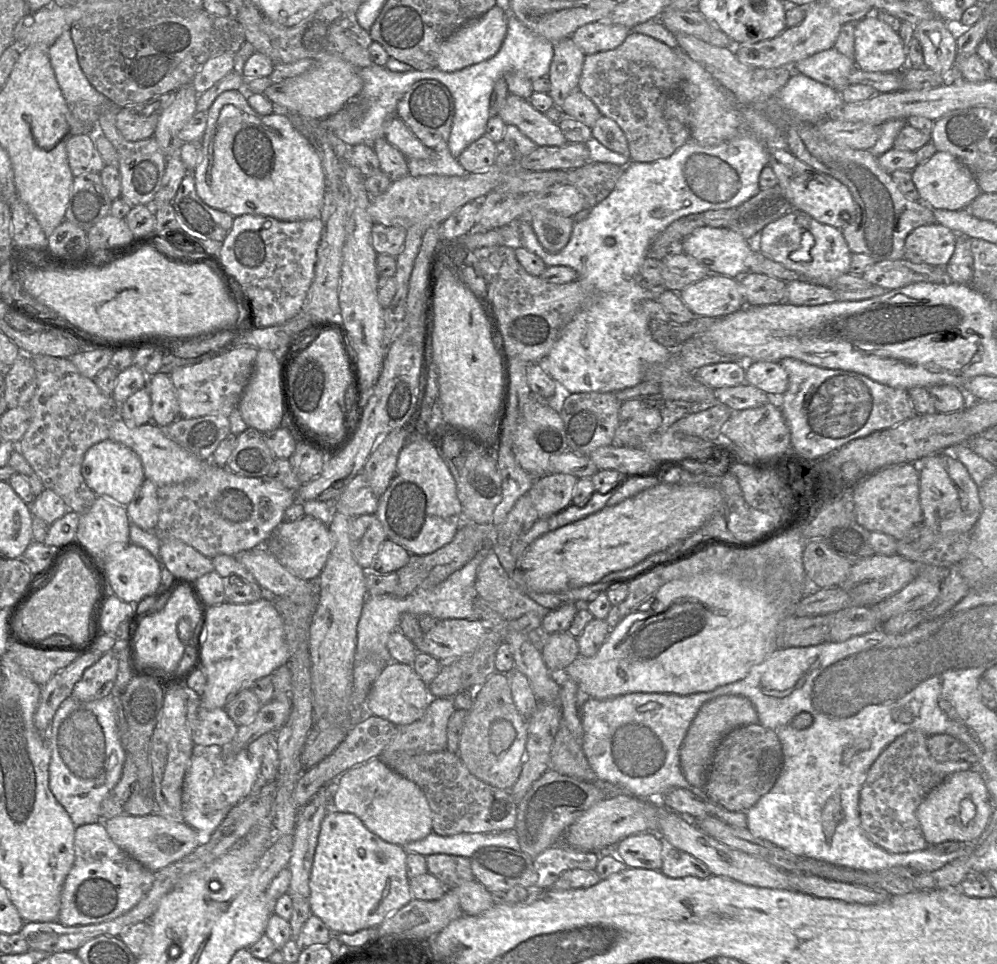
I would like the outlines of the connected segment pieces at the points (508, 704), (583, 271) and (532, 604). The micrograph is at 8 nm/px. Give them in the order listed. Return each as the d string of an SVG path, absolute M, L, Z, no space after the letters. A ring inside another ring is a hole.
M495 671L475 692L474 703L468 710L460 734L458 756L467 769L481 781L499 789L510 790L520 776L526 743L527 718L521 715L514 703L506 673ZM498 719L510 721L516 731L514 741L505 749L491 745L490 730Z
M736 136L730 140L724 141L718 145L701 145L691 138L678 150L676 150L671 156L665 159L660 159L650 163L632 162L628 156L615 152L608 149L606 146L601 144L594 137L589 139L585 145L587 146L590 154L590 162L602 162L612 163L619 166L626 166L625 171L615 188L602 202L590 209L588 217L580 222L573 221L573 232L571 239L567 246L558 253L552 253L543 248L538 241L529 221L519 219L518 226L521 236L521 247L526 248L530 252L539 256L547 267L551 266L567 266L574 269L578 274L578 281L584 284L591 297L586 298L586 304L584 303L580 310L576 313L574 318L565 326L561 332L559 338L553 345L552 349L543 359L537 363L539 366L556 382L558 383L567 394L575 394L582 392L617 392L629 387L633 387L643 381L644 378L644 366L656 362L664 362L672 357L670 351L656 341L653 340L649 331L649 316L641 310L641 302L644 300L657 300L657 294L654 294L646 289L643 289L637 282L637 275L639 274L640 267L648 257L648 250L652 240L663 232L673 221L684 218L691 214L698 214L710 210L724 210L736 208L742 203L746 202L753 196L755 196L759 190L759 176L762 169L768 164L769 158L769 147L764 145L761 141L751 136Z
M492 552L479 566L475 586L480 598L507 620L517 619L529 612L544 617L549 611L558 608L542 606L526 595Z

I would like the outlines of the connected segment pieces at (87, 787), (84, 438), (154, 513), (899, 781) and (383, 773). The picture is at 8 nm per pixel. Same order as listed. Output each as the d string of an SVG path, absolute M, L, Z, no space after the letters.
M112 692L106 697L90 702L80 701L73 696L68 697L56 711L47 731L41 732L47 738L51 752L49 764L50 790L67 811L76 827L101 821L101 803L122 775L127 755L120 741L116 724L114 695L120 694L113 694Z
M32 356L37 387L27 403L30 424L19 440L18 449L40 478L44 489L59 495L69 510L87 513L97 496L86 484L81 465L86 451L110 437L113 423L120 418L120 405L103 394L93 379L83 376L67 358Z
M145 479L127 506L131 523L143 530L155 531L159 520L158 485Z
M909 731L892 742L871 766L859 799L861 827L875 845L891 853L927 849L916 810L926 795L955 772L971 768L966 760L940 762L928 751L928 737Z
M379 757L356 765L338 777L331 810L357 816L369 831L388 843L400 846L421 840L432 832L431 811L423 791L414 782L389 768Z

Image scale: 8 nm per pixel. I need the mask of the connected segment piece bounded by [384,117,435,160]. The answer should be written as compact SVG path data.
M393 117L386 123L384 138L405 158L430 160L435 157L434 149L422 144L398 117Z

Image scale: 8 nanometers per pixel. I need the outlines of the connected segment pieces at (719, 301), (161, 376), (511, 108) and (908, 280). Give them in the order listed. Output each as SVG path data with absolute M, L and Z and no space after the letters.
M709 274L680 293L685 306L697 316L721 318L746 305L740 278Z
M158 372L147 382L151 399L151 421L160 428L169 426L179 417L176 389L169 374Z
M508 94L498 116L506 123L517 126L539 147L563 146L568 143L559 123L536 110L528 99Z
M905 258L876 262L862 274L862 278L887 291L915 283L949 283L944 266L915 264Z

